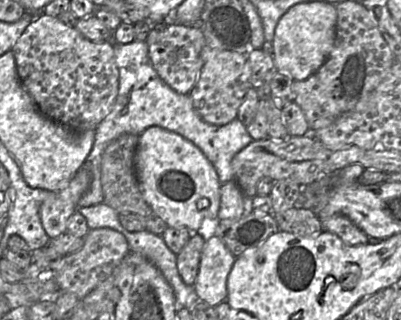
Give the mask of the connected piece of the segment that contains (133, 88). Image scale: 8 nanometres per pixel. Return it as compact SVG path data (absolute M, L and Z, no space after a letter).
M133 41L129 44L114 43L114 51L119 70L118 94L110 113L95 129L94 144L84 163L91 173L91 182L80 198L78 207L88 207L104 201L101 160L106 147L122 134L140 135L152 126L177 133L196 145L214 166L222 184L233 180L231 165L233 157L253 141L246 126L237 118L223 126L203 121L195 111L189 94L178 94L159 77L150 62L146 41Z

